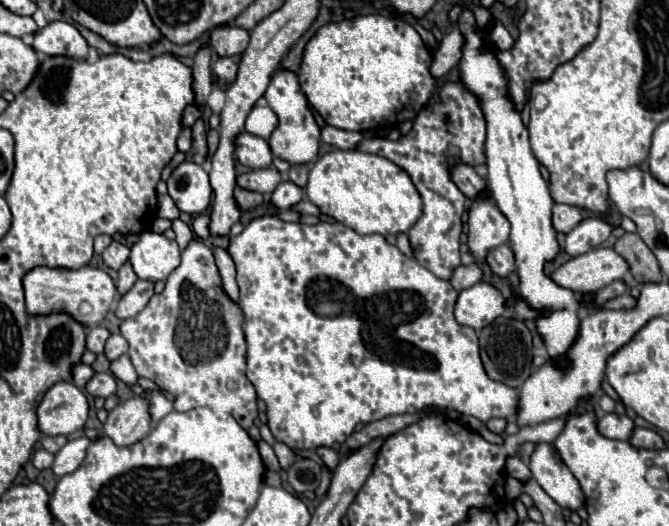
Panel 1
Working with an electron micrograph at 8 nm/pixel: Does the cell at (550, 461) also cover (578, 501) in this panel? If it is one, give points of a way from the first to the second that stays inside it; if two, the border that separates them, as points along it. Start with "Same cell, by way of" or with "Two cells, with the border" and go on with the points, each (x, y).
Same cell, by way of (565, 491)

